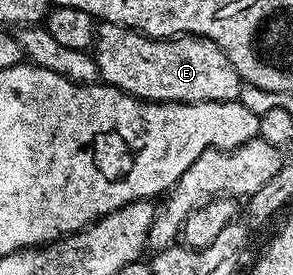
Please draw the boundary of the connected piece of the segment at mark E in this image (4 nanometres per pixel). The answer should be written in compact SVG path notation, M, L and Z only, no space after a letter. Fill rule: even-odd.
M99 23L92 45L94 61L98 63L98 75L101 83L110 84L141 100L154 100L158 104L195 104L196 102L228 102L239 99L244 82L238 71L228 62L225 52L216 46L216 42L204 40L200 36L179 36L172 40L152 40L125 28L119 24Z

